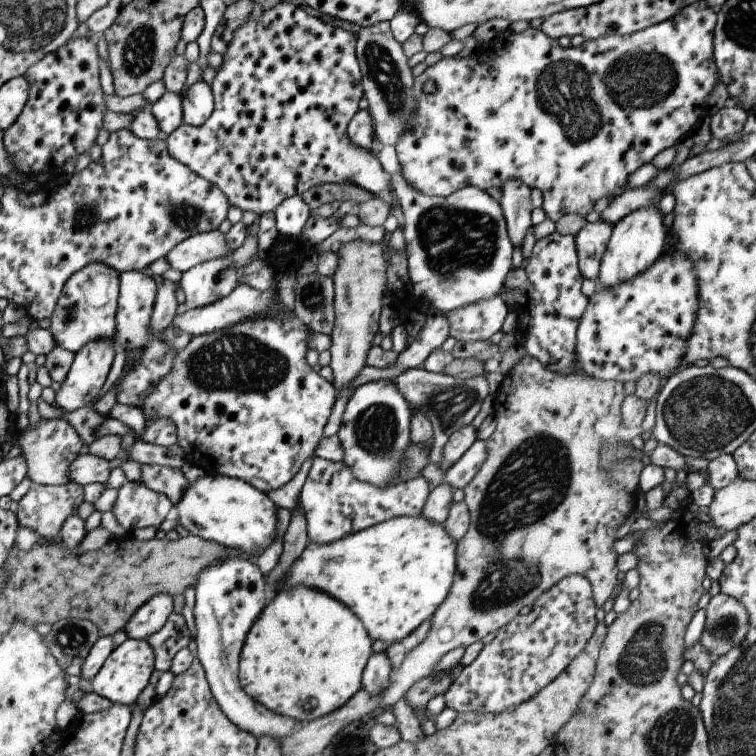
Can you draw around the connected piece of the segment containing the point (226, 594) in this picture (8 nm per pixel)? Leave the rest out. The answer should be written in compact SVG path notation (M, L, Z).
M218 559L217 563L211 563L198 574L193 590L196 657L222 713L229 722L255 738L269 737L280 741L290 735L301 723L271 712L261 703L255 702L245 694L238 679L238 658L246 634L270 598L265 578L255 563L245 559Z

